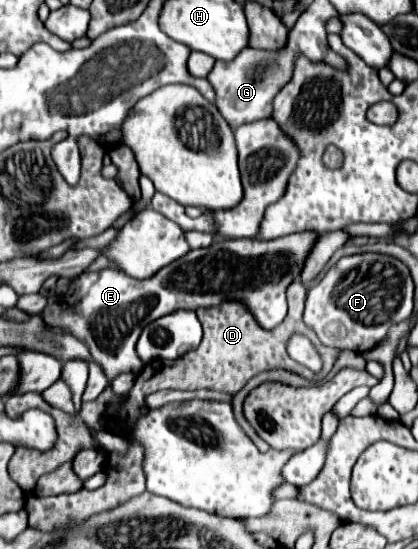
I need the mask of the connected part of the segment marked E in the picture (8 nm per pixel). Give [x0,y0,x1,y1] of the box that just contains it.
[40,230,352,380]

